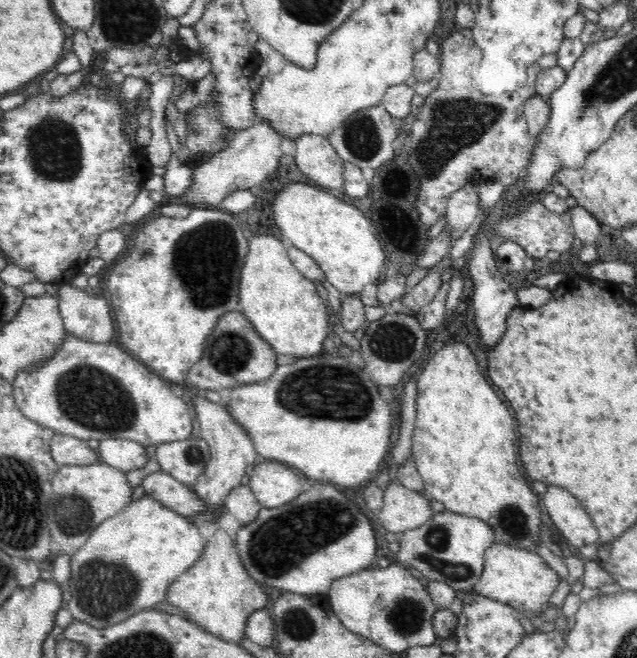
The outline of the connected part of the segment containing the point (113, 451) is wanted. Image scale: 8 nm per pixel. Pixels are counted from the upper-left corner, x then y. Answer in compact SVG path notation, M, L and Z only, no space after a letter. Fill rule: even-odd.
M127 438L100 440L98 454L100 462L124 472L143 468L149 459L145 446Z

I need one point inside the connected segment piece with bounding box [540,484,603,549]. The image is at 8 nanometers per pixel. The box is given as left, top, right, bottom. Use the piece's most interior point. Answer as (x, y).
(566, 512)

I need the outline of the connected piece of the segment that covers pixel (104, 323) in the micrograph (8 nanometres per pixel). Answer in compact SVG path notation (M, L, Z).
M69 281L60 283L59 313L63 318L63 325L69 334L88 341L108 343L114 338L114 322L112 321L111 304L102 295L95 293L88 295L83 290L74 288Z

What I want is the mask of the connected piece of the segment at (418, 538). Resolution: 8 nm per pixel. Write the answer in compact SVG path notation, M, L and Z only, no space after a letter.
M445 510L441 513L433 513L432 518L422 526L418 526L414 530L406 530L406 532L398 536L398 541L400 548L397 552L397 557L403 567L420 570L427 580L443 582L459 594L466 594L473 592L474 584L482 576L484 554L492 546L492 542L495 542L495 531L479 518L472 518Z

